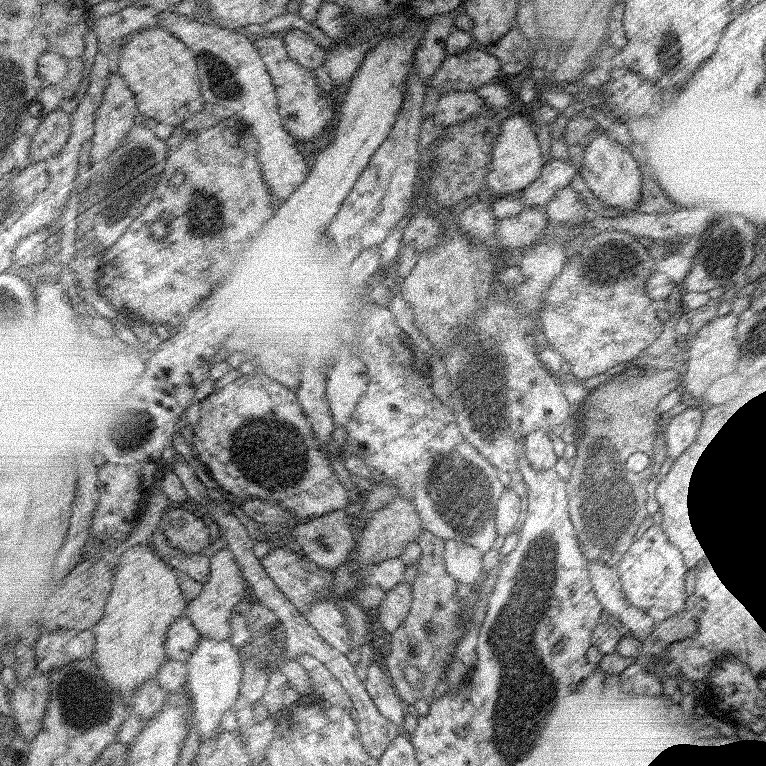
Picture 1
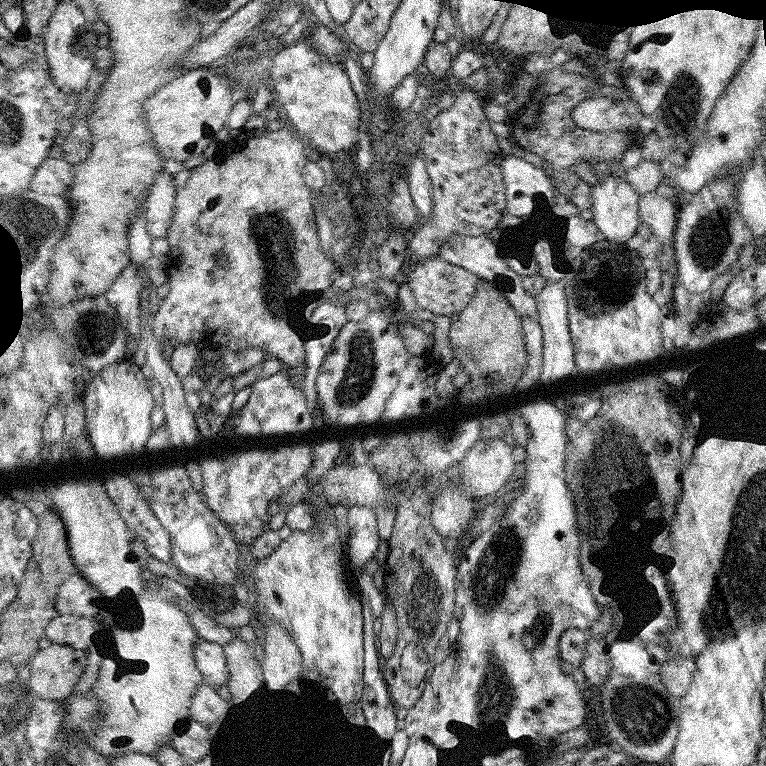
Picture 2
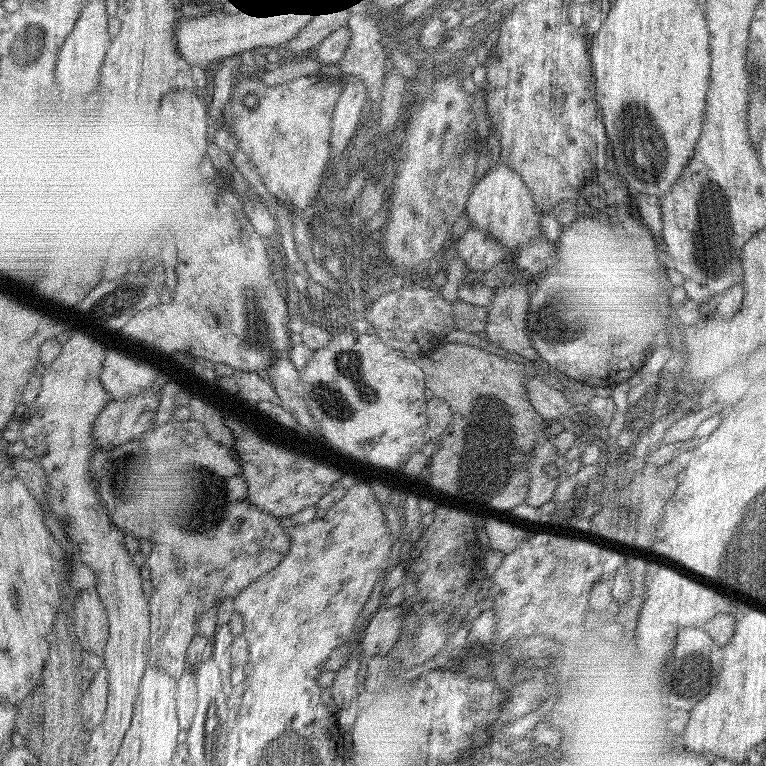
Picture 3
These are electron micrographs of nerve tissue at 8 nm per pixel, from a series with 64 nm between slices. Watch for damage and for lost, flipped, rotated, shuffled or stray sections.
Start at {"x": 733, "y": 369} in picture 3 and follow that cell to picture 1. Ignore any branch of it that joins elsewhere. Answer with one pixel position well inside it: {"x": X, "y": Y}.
{"x": 681, "y": 433}

